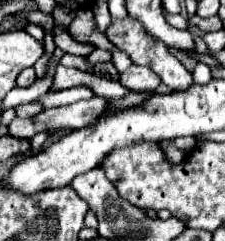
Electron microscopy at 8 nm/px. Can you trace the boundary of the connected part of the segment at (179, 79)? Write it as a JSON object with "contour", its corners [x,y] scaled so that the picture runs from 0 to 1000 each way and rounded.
{"contour":[[[582,71],[493,87],[467,145],[493,162],[493,178],[582,228],[600,270],[671,278],[751,369],[813,378],[858,353],[858,311],[787,253],[787,237],[769,237],[751,203],[707,178],[707,162],[653,162],[618,95],[600,95]]]}

